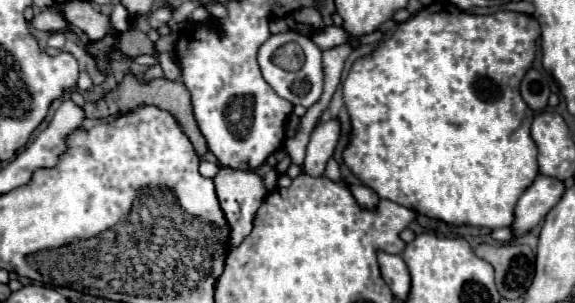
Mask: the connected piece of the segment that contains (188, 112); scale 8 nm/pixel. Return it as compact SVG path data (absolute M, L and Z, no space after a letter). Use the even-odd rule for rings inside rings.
M125 76L125 80L105 96L105 102L107 102L107 108L109 108L109 114L117 114L119 112L129 112L129 110L135 110L139 106L157 106L165 112L169 112L181 126L183 134L191 140L195 152L201 156L207 152L207 142L197 126L197 120L193 116L193 106L191 106L191 98L189 98L189 92L185 88L183 82L169 82L169 80L155 80L155 82L149 82L149 84L139 84L133 76Z

